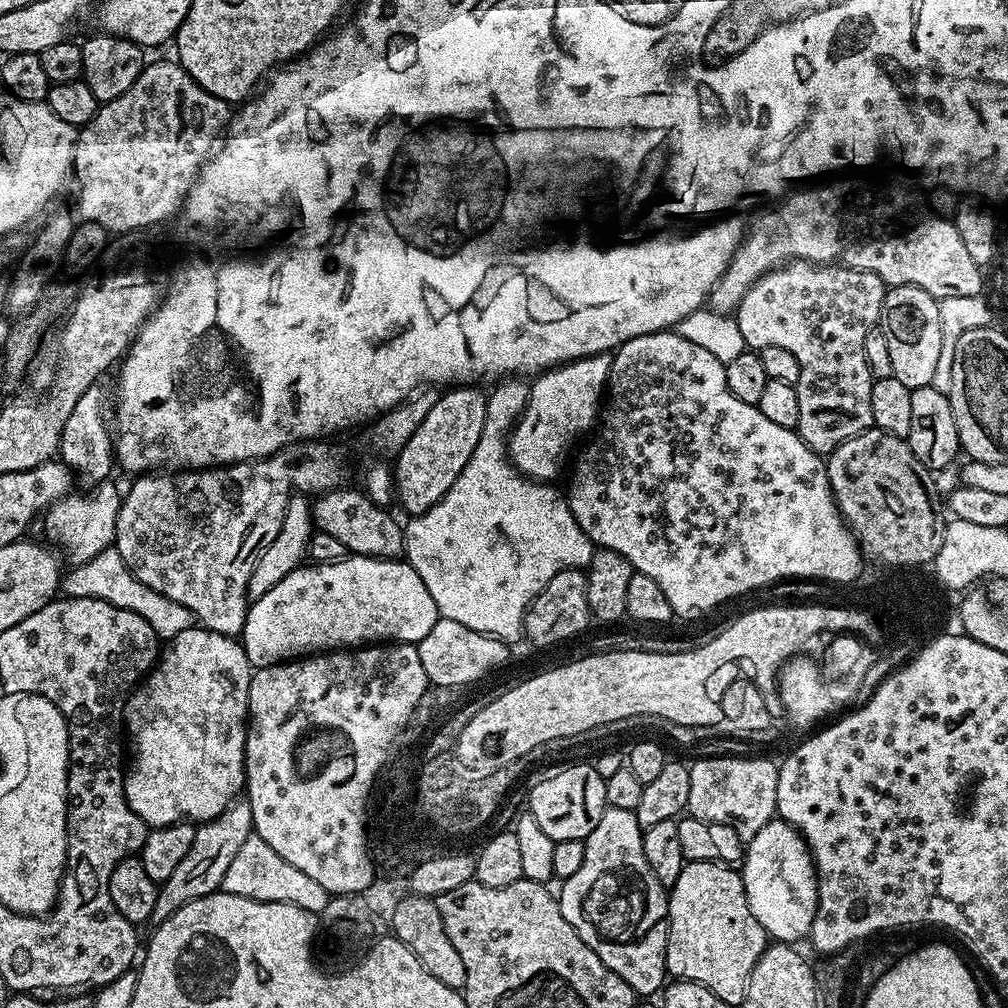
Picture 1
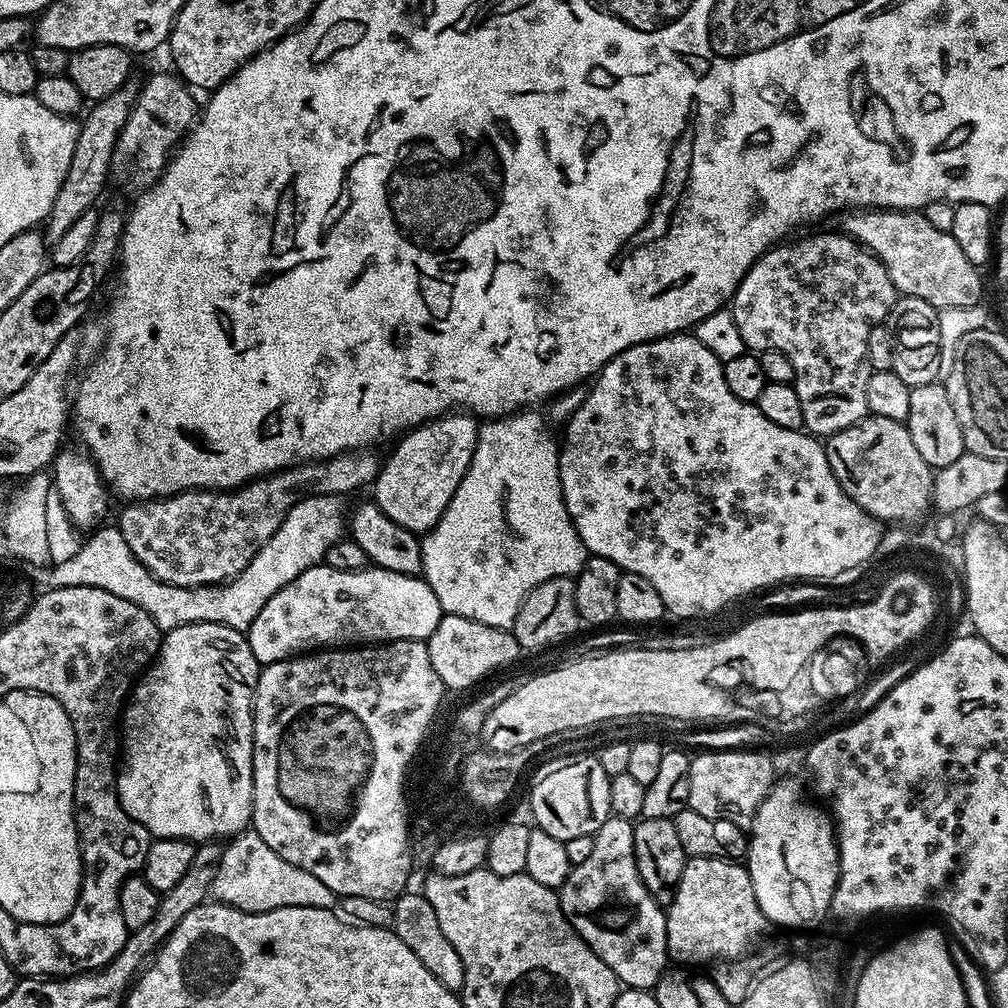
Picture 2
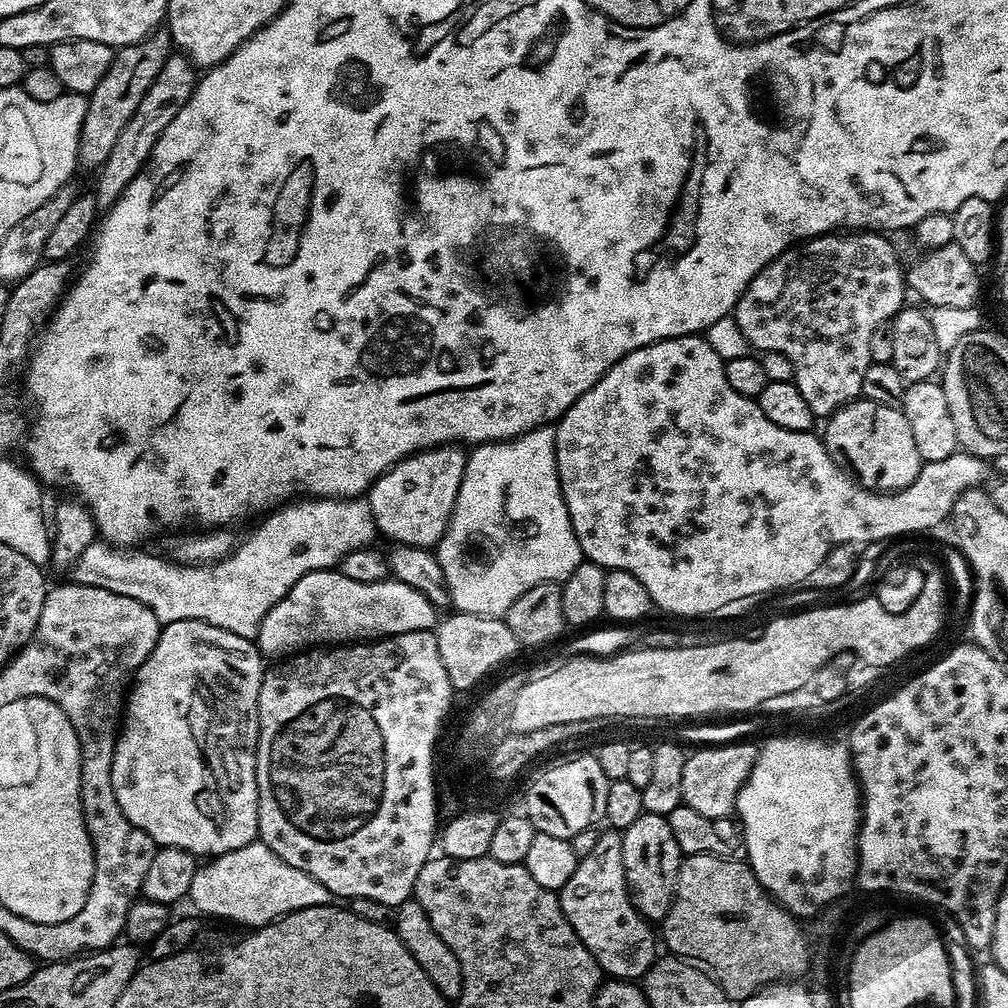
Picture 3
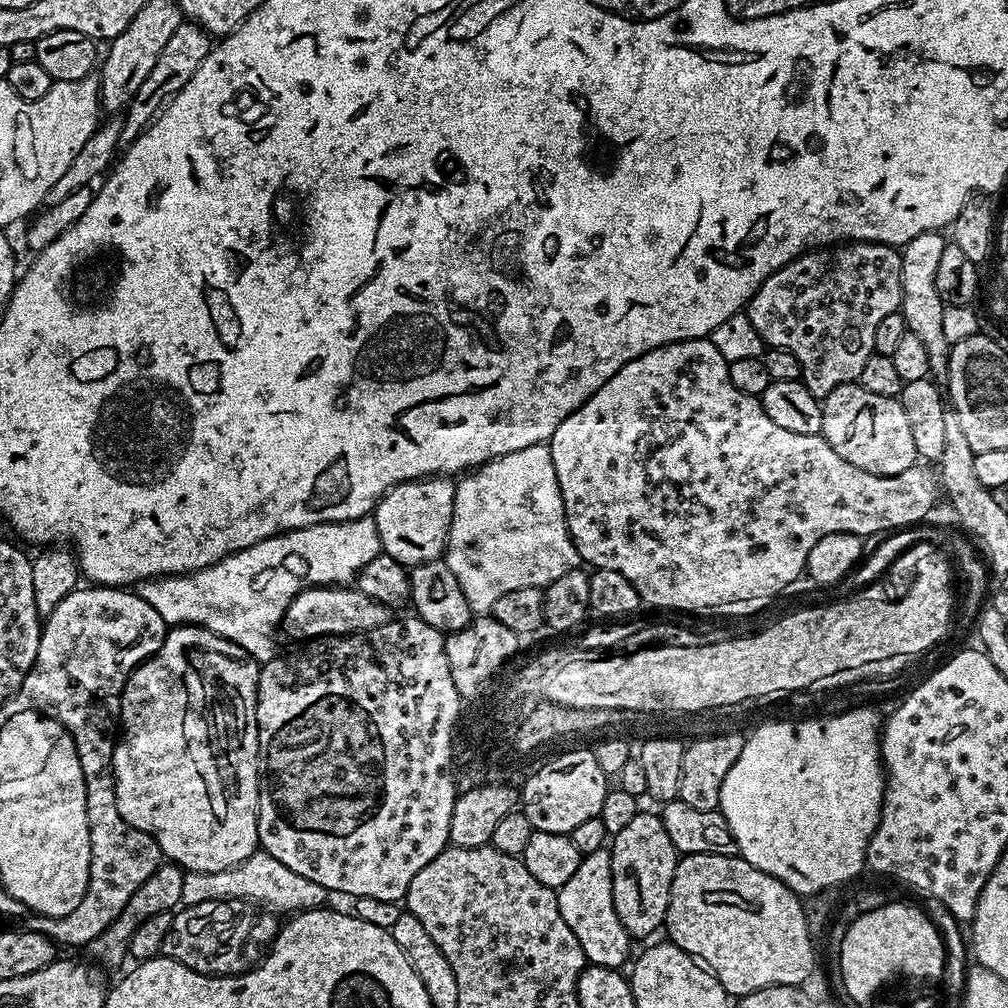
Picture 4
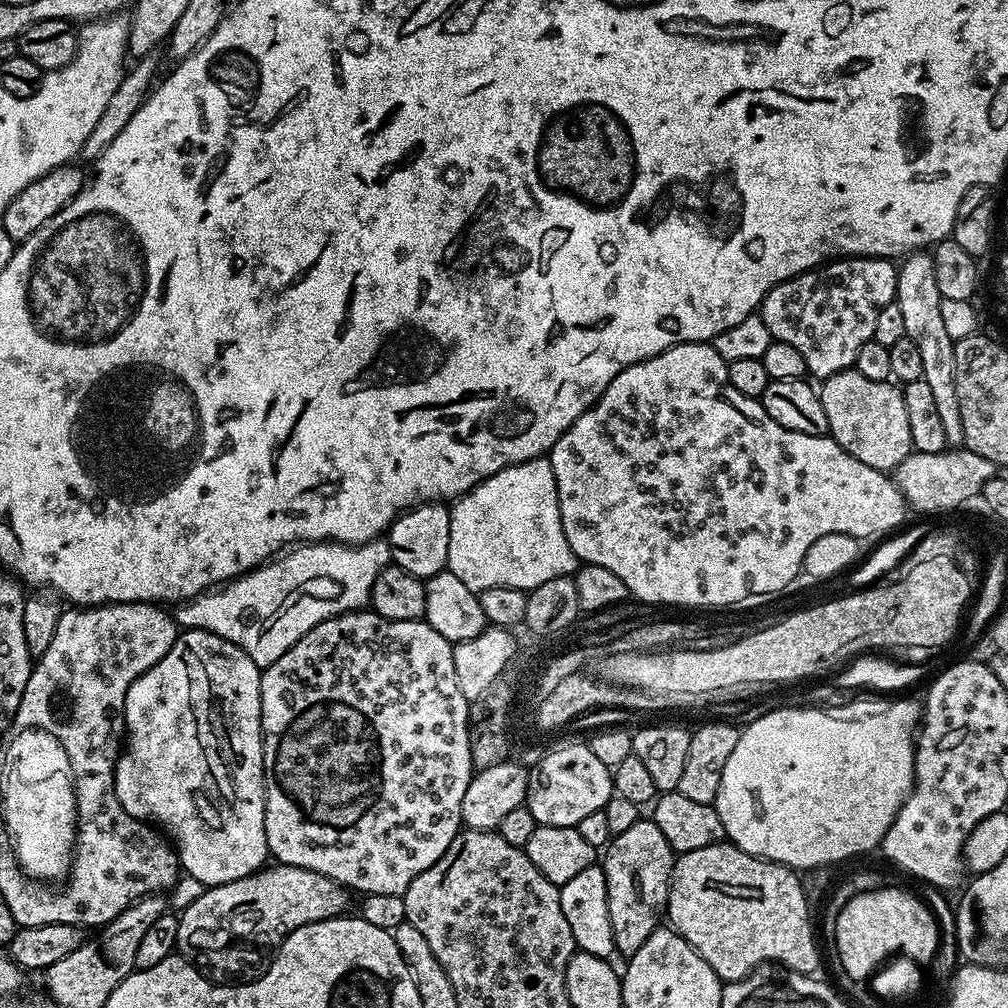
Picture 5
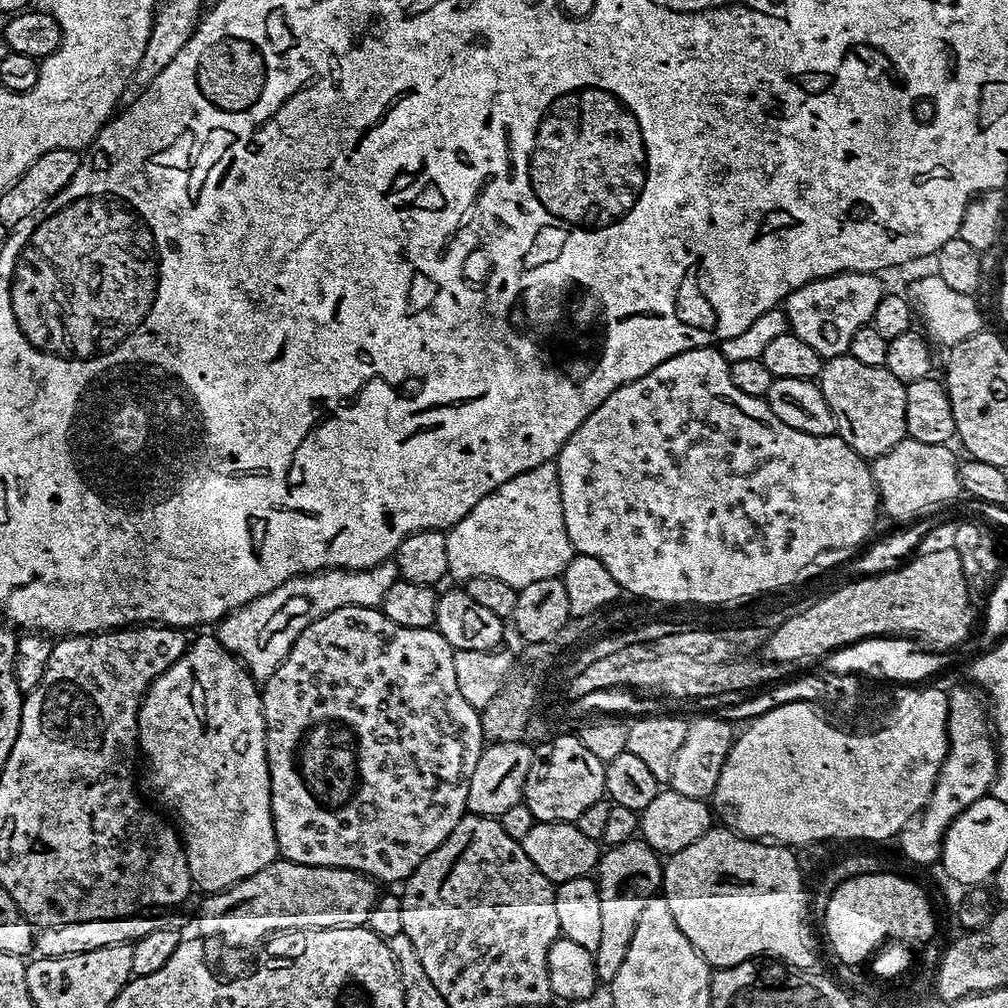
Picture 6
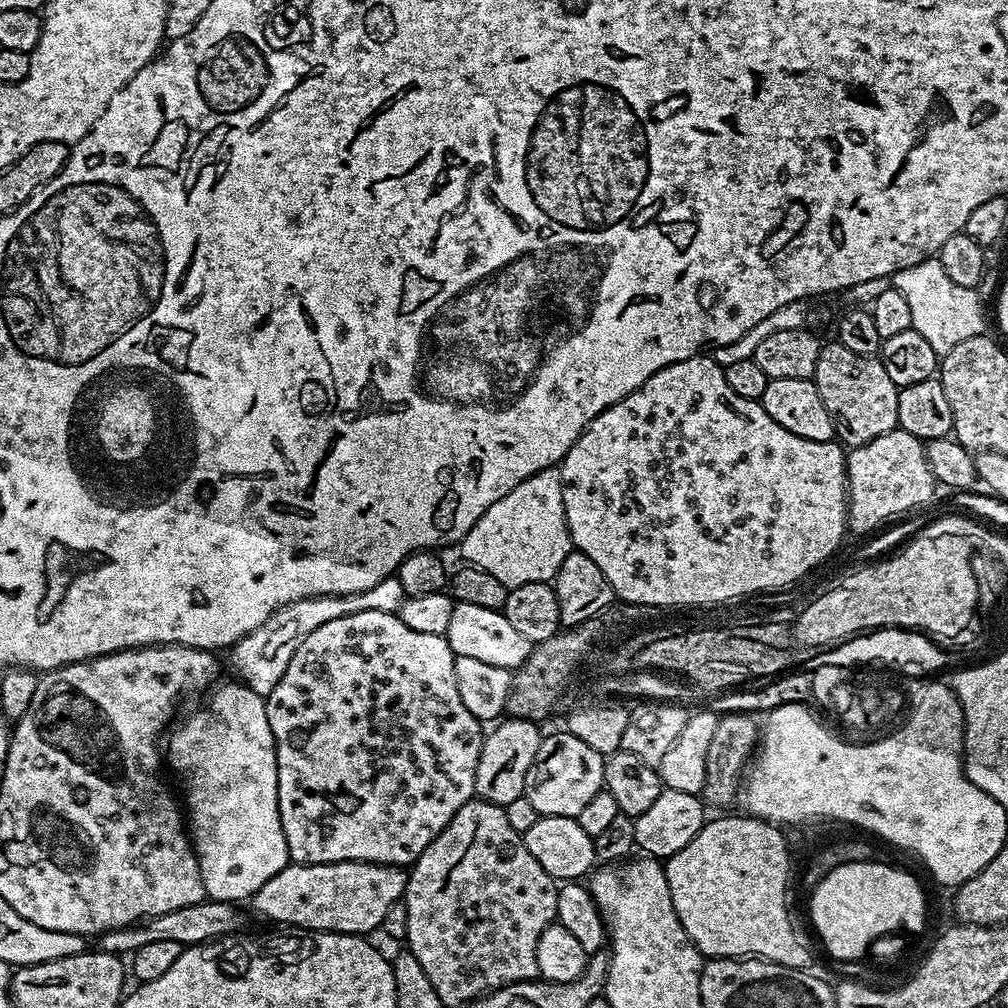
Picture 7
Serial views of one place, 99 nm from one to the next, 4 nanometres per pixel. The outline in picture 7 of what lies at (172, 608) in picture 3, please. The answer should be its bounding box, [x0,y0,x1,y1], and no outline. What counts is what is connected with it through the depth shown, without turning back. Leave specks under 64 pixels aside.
[230,574,404,698]

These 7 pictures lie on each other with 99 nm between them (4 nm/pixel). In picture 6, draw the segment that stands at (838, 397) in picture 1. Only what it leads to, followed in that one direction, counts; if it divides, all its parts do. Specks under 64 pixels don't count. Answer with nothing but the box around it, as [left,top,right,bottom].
[782,272,886,358]

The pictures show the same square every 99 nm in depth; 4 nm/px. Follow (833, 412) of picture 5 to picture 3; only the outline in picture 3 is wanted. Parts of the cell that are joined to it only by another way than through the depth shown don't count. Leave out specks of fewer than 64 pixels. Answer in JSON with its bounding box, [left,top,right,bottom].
[822,398,921,493]

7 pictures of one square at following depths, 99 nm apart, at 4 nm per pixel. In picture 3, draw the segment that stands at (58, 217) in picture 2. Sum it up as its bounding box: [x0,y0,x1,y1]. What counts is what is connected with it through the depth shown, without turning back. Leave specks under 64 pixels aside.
[78,30,173,170]

